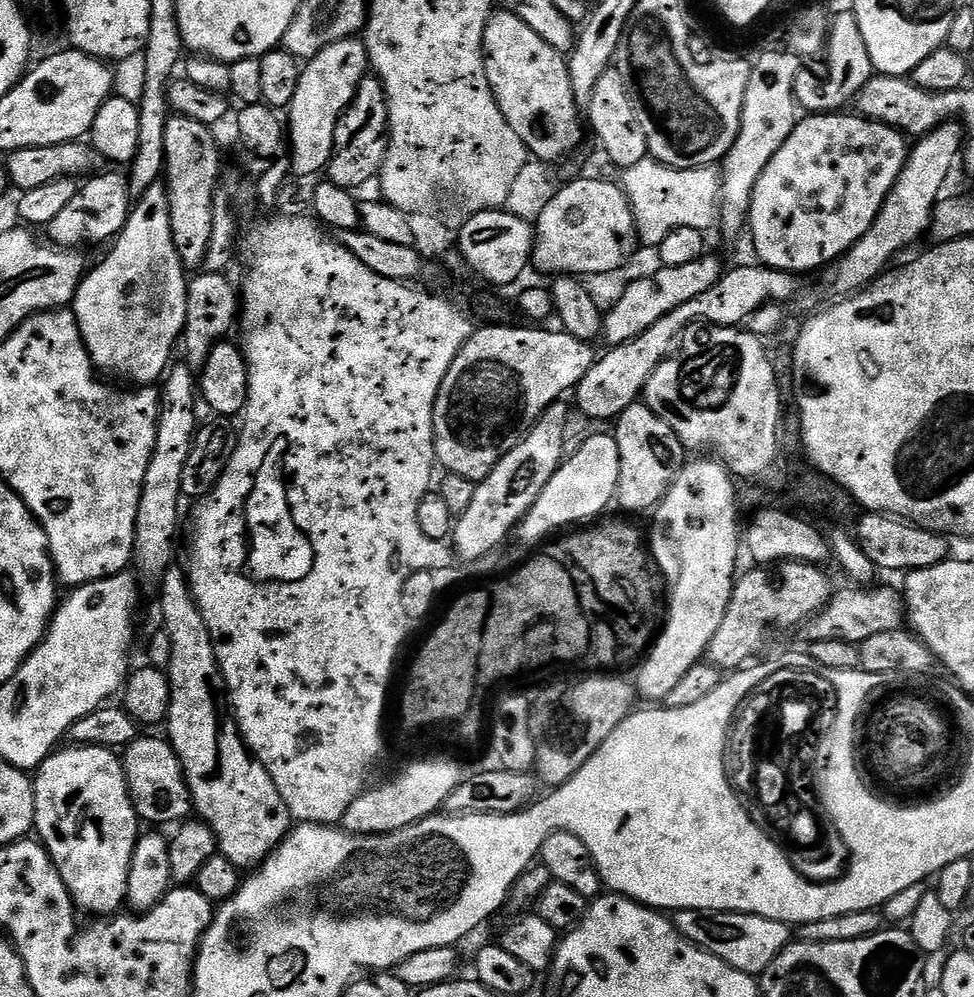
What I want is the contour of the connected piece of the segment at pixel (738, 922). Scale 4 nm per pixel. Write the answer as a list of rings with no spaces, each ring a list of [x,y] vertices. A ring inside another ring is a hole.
[[[680,910],[675,913],[674,923],[687,940],[753,978],[767,972],[774,958],[778,958],[778,954],[782,954],[782,950],[794,940],[793,929],[781,920],[749,912],[706,912],[701,915],[699,912]]]

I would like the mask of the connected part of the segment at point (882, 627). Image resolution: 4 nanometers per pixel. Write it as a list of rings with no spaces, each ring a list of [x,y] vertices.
[[[851,586],[835,593],[824,605],[822,611],[811,621],[812,640],[845,640],[851,644],[860,644],[874,634],[894,632],[903,629],[906,624],[904,597],[892,588],[877,586]]]

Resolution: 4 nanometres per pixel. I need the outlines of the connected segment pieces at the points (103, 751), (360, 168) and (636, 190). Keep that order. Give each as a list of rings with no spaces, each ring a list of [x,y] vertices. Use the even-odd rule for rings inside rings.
[[[103,744],[61,747],[40,765],[34,776],[36,790],[35,831],[60,869],[77,909],[93,912],[96,918],[119,913],[128,899],[128,879],[136,841],[142,835],[142,817],[136,810],[127,767],[119,755]]]
[[[365,76],[356,91],[352,105],[340,116],[334,138],[332,161],[328,163],[326,176],[329,181],[349,190],[357,190],[380,175],[388,149],[388,95],[379,76]]]
[[[648,157],[628,168],[625,176],[622,187],[632,204],[637,237],[644,246],[659,247],[666,234],[682,226],[703,231],[717,223],[722,176],[715,167],[670,168]]]

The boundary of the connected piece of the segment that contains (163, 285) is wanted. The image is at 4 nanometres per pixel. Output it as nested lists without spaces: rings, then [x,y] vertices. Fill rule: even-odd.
[[[167,183],[150,185],[133,203],[132,213],[126,226],[111,245],[112,253],[85,275],[76,292],[74,311],[80,324],[84,344],[97,369],[105,368],[116,376],[133,380],[136,386],[152,386],[169,371],[173,363],[172,351],[178,348],[187,322],[187,298],[189,277],[184,277],[186,265],[180,260],[172,233],[170,216],[169,187]]]

